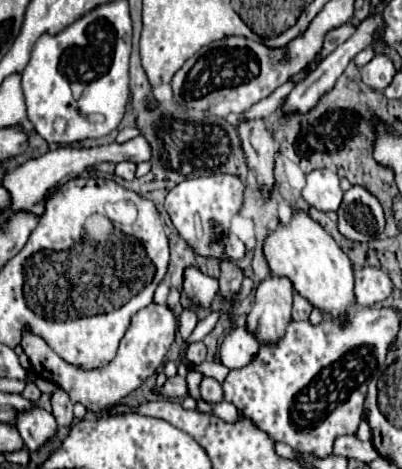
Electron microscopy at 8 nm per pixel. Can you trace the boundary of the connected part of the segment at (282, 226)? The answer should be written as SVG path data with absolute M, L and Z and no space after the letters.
M293 211L289 223L279 223L263 243L265 259L273 275L289 277L295 291L309 299L313 307L323 309L333 319L341 321L345 311L353 305L353 267L349 257L339 249L335 239L305 211Z

